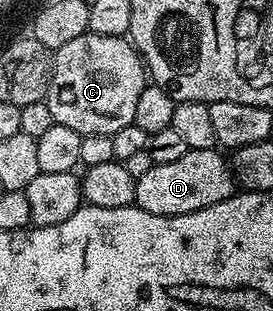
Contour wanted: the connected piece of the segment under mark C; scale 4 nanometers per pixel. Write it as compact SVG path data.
M87 32L71 40L71 44L65 44L52 55L49 90L45 94L44 102L51 108L51 116L56 125L71 128L82 136L87 134L112 136L115 132L133 125L135 107L139 104L139 96L145 91L146 85L147 71L141 55L133 49L132 41Z

